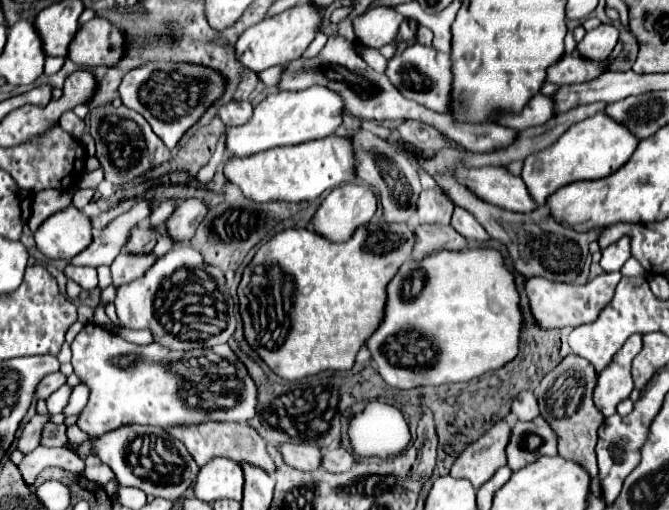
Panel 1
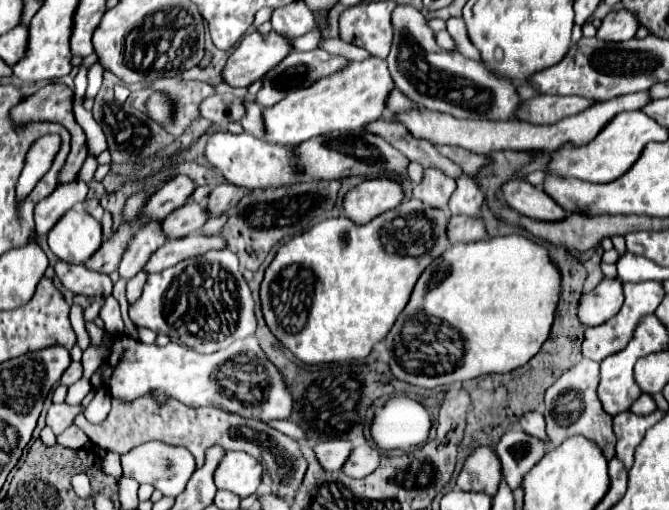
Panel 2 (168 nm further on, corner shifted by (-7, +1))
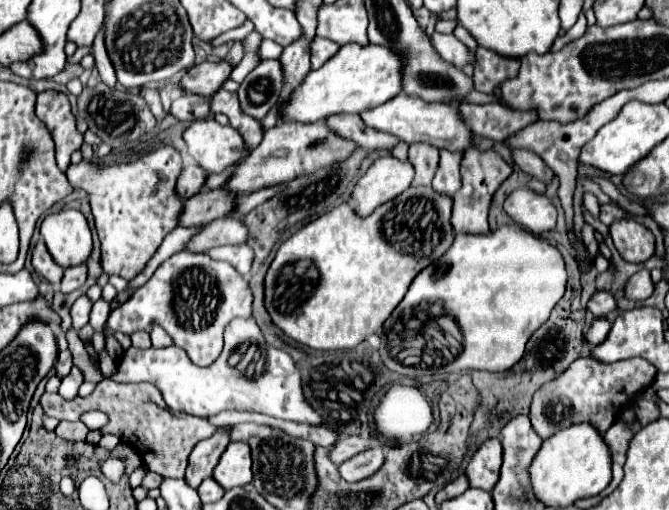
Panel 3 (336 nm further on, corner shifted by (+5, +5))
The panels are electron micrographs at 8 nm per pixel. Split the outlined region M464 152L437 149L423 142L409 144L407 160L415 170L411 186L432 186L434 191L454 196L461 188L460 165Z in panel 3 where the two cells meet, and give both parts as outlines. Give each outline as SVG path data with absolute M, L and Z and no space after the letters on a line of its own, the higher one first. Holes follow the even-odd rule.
M411 143L407 160L412 163L415 170L411 186L431 186L439 163L439 149L428 143Z
M439 149L439 163L432 179L432 188L454 196L461 188L460 165L465 151Z

